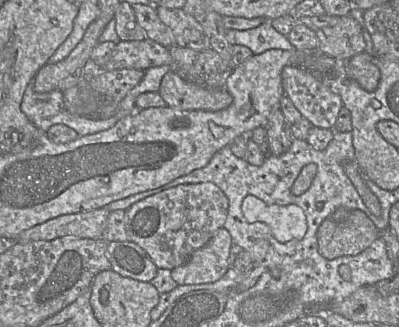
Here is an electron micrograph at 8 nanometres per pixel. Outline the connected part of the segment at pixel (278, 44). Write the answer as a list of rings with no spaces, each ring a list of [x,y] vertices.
[[[266,20],[260,26],[248,30],[227,30],[226,38],[231,45],[248,47],[254,55],[271,49],[293,49],[288,37],[276,31],[271,21]]]

